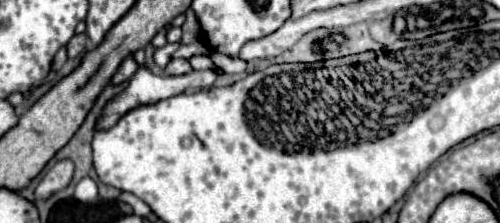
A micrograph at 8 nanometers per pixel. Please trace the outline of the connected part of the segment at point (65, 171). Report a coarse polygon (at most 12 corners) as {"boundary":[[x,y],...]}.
{"boundary":[[58,161],[34,191],[36,199],[66,189],[72,181],[74,163]]}

